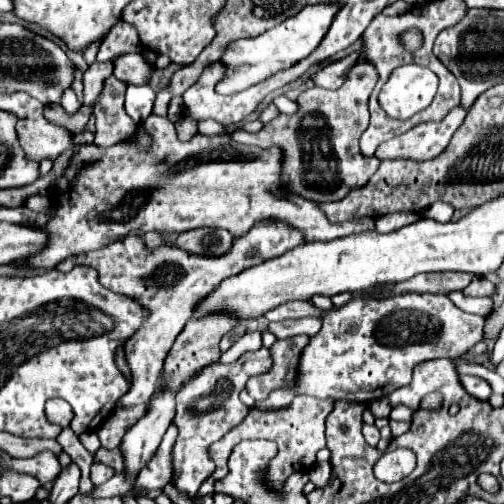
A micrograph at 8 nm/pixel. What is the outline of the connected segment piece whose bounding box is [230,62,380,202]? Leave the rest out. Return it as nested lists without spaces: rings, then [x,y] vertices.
[[[362,62],[362,64],[350,68],[346,82],[338,90],[324,90],[318,86],[312,90],[306,90],[296,100],[300,104],[300,110],[296,114],[292,114],[292,116],[280,114],[278,118],[268,122],[256,134],[250,134],[246,130],[236,130],[230,134],[230,138],[234,142],[256,146],[256,148],[272,148],[272,146],[280,148],[282,150],[280,180],[282,180],[282,188],[286,188],[286,192],[298,192],[298,196],[306,196],[308,200],[314,200],[314,202],[342,200],[350,190],[356,190],[362,184],[366,184],[366,180],[370,180],[370,176],[378,170],[378,164],[380,164],[378,158],[366,158],[358,148],[360,134],[368,128],[368,120],[370,120],[368,96],[374,88],[376,80],[378,80],[378,74],[376,74],[374,66],[368,62]]]

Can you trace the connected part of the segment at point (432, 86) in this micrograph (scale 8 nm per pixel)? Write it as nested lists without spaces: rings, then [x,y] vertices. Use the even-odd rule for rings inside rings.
[[[404,64],[396,68],[380,92],[380,106],[388,116],[410,118],[424,110],[438,88],[438,78],[430,68]]]

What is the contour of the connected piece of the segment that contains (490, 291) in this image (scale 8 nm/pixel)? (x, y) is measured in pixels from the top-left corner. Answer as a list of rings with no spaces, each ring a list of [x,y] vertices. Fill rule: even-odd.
[[[480,276],[474,277],[471,283],[463,290],[463,293],[470,297],[493,297],[495,292],[495,286],[486,277]]]

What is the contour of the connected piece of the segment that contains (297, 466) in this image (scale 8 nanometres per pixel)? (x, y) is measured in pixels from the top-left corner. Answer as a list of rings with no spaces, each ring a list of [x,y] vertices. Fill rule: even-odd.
[[[296,396],[290,404],[290,408],[278,408],[278,412],[262,412],[258,408],[250,408],[246,414],[246,420],[238,424],[238,428],[232,428],[222,440],[214,442],[208,448],[210,458],[216,464],[216,470],[212,474],[214,480],[220,480],[228,474],[228,456],[232,448],[246,438],[266,438],[274,440],[278,444],[278,454],[272,462],[272,468],[266,472],[268,480],[278,488],[292,472],[306,472],[316,462],[316,452],[326,446],[324,440],[324,426],[328,414],[334,410],[334,400],[314,400],[312,396]]]

